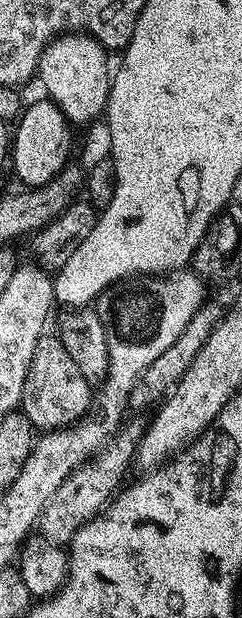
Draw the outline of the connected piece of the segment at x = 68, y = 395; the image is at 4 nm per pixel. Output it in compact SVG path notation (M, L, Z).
M41 347L30 362L29 373L26 374L25 388L22 390L20 408L23 419L33 429L64 430L89 415L94 404L94 392L82 374L76 368L61 347Z

